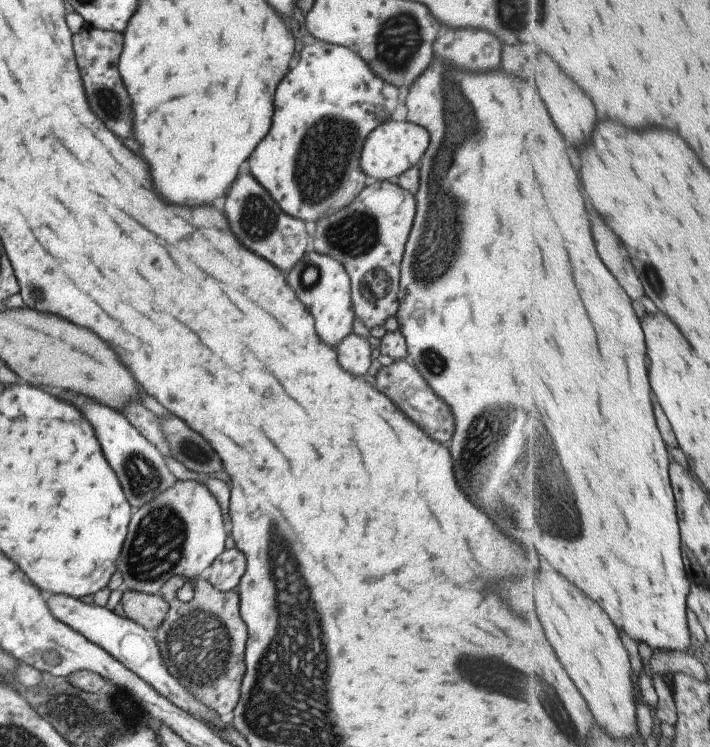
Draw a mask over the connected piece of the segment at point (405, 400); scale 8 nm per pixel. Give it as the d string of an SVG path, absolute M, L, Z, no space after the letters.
M408 359L394 360L389 366L382 366L375 380L376 388L380 392L384 392L384 396L388 396L432 440L444 444L444 442L448 442L452 438L454 420L452 420L448 404L428 386L428 382L426 382L422 374L418 372L418 369Z

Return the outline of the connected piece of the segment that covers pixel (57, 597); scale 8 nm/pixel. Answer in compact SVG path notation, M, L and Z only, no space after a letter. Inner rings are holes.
M51 593L45 595L46 604L52 616L56 617L56 620L60 620L62 624L66 624L68 628L72 628L74 632L82 634L84 638L101 646L108 654L114 656L118 662L124 664L128 670L132 670L132 672L138 674L142 680L146 680L146 682L150 683L150 686L153 686L159 695L162 694L162 696L168 698L172 704L175 704L178 708L182 708L184 712L188 712L188 714L196 717L207 727L210 726L213 731L226 730L226 728L228 728L228 724L220 718L220 715L215 710L208 708L208 706L202 704L200 700L196 700L196 698L166 670L166 667L162 663L158 645L143 626L132 622L132 620L128 620L125 616L118 616L114 611L108 610L106 606L104 606L104 608L100 607L91 600L77 599L65 594Z

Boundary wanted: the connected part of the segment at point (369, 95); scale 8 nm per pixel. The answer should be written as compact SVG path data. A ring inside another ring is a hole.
M315 40L312 46L306 46L300 52L296 66L292 66L284 80L278 84L274 96L272 128L250 156L250 174L290 216L304 222L317 222L321 218L336 214L352 204L356 196L364 190L366 174L360 166L364 143L368 134L379 123L391 118L398 105L398 94L399 87L376 76L366 60L350 48ZM324 132L326 136L330 136L330 142L324 142L324 152L320 152L320 134L324 136Z

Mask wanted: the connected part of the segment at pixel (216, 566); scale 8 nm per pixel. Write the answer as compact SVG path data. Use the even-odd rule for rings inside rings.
M238 548L226 549L212 564L205 575L210 586L220 592L236 590L240 579L244 576L247 560Z

